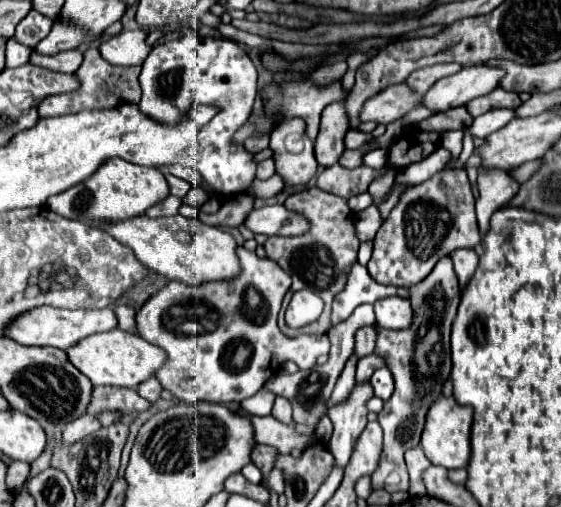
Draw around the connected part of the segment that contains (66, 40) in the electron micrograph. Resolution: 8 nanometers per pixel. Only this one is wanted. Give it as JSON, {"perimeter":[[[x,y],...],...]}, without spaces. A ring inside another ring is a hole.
{"perimeter":[[[57,21],[57,23],[53,23],[51,33],[35,47],[35,51],[41,53],[41,55],[55,55],[55,53],[61,53],[61,51],[75,49],[75,47],[79,47],[81,43],[93,43],[93,41],[97,41],[97,39],[99,39],[99,37],[89,37],[89,35],[85,35],[85,33],[83,33],[79,27],[75,27],[75,25]]]}

